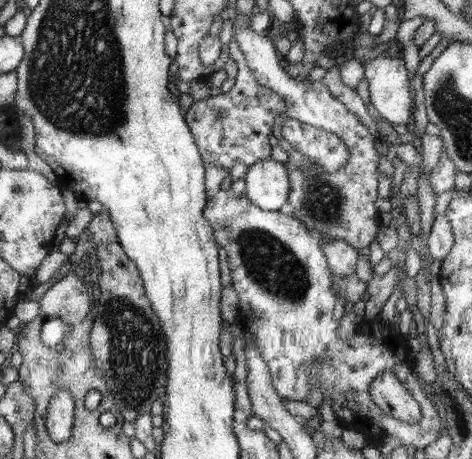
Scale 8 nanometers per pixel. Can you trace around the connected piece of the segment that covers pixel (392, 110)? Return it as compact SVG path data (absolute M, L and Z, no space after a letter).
M384 52L365 61L363 67L369 83L370 102L380 116L390 124L408 127L414 100L410 94L410 80L403 57Z

